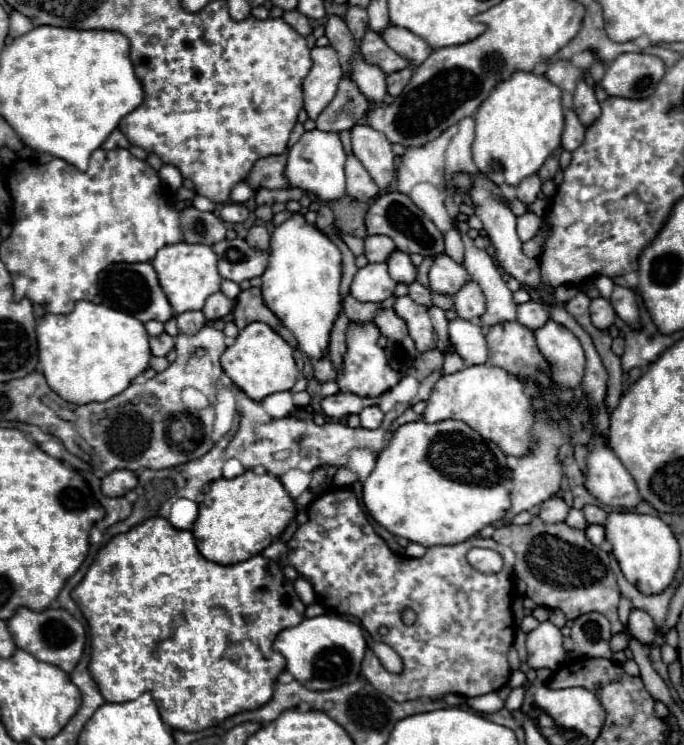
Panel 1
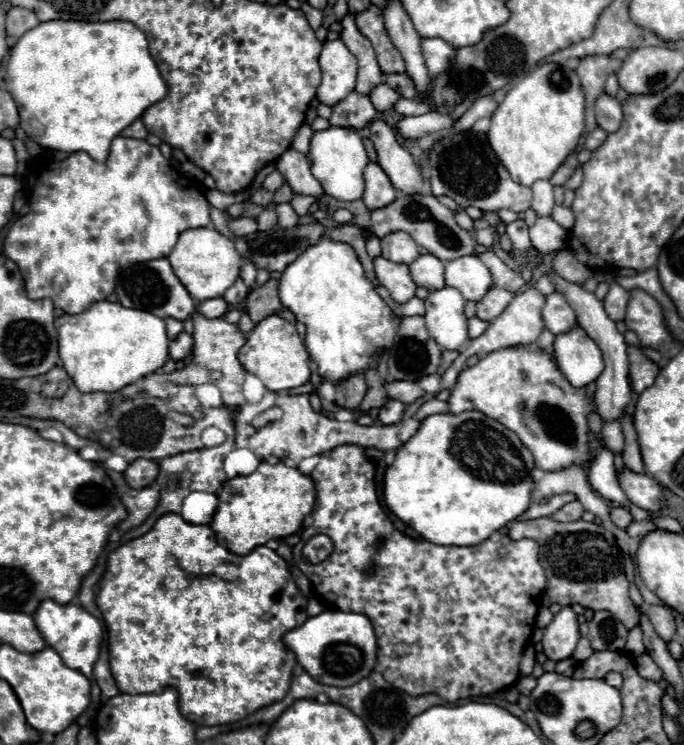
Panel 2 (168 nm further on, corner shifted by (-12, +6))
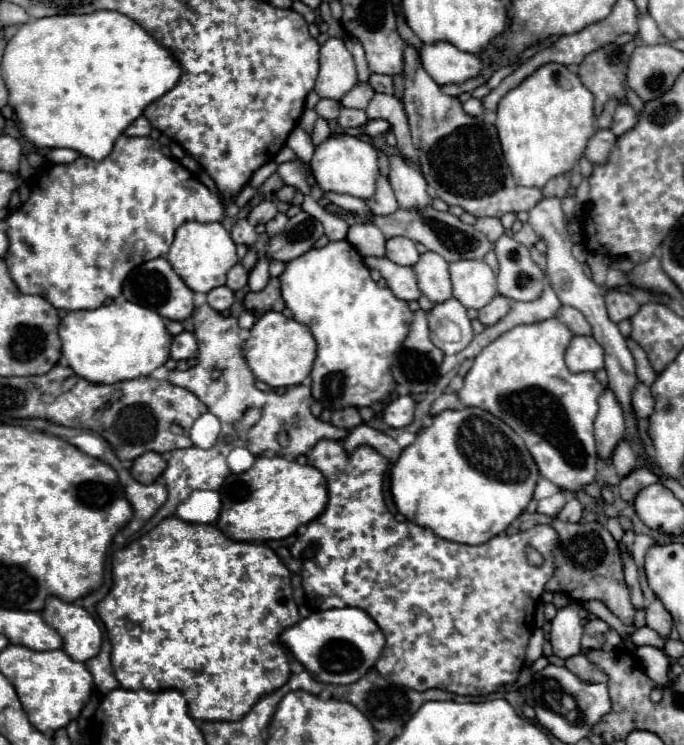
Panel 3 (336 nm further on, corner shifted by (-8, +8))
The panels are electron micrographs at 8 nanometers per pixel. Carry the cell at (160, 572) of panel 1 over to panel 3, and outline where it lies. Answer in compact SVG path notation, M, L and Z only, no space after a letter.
M166 517L160 525L156 525L150 533L144 537L132 541L128 547L118 549L112 557L112 589L108 595L96 605L98 616L108 631L110 643L112 643L112 669L118 679L118 683L124 689L148 689L148 691L160 691L160 689L178 689L186 701L188 711L198 721L238 721L242 719L260 697L280 689L288 677L290 677L290 655L288 651L278 643L280 631L284 627L292 627L300 621L298 607L292 599L292 585L290 585L290 571L284 567L280 557L266 545L256 543L236 543L222 535L222 531L214 525L196 525L186 523L178 517Z

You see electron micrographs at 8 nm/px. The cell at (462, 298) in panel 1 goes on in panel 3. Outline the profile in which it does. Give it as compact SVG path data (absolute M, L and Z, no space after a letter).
M496 295L488 305L484 305L480 311L478 311L478 319L484 323L484 325L494 325L498 319L502 319L512 307L512 299L504 297L504 295Z

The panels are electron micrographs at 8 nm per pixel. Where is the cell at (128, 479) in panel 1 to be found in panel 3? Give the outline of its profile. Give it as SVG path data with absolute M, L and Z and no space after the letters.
M148 451L148 453L140 455L140 459L136 459L132 463L130 471L132 471L132 477L138 483L154 483L164 469L166 469L164 457L154 453L154 451Z

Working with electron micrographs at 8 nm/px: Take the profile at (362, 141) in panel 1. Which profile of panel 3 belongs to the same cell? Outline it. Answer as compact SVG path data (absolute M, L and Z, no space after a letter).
M390 155L390 175L388 181L396 193L400 207L416 207L422 209L430 203L426 193L426 181L422 173L408 165L408 161L400 155Z

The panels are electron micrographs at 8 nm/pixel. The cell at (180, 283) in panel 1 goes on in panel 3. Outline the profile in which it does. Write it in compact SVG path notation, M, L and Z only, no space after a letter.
M184 223L176 229L174 243L166 257L174 271L184 279L184 283L194 293L208 293L214 287L220 287L226 283L226 273L238 263L236 257L236 245L232 243L230 233L224 229L222 223Z

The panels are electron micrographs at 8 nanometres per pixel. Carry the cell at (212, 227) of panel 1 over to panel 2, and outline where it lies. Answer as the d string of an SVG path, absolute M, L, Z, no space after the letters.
M238 217L238 219L230 219L230 231L236 235L236 237L246 237L250 233L256 233L258 231L258 225L254 219L248 219L248 217Z

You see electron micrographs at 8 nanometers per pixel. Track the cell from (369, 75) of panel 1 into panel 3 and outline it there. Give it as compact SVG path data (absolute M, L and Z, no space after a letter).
M376 93L370 101L370 105L366 107L366 115L368 119L386 119L392 123L392 131L398 139L398 151L404 159L418 163L418 155L416 149L412 145L412 137L410 137L410 127L408 127L408 119L402 107L402 101L394 95L384 95L384 93Z

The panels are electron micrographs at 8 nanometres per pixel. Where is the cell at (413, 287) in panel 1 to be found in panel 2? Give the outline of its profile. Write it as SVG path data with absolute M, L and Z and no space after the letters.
M444 287L432 291L426 299L426 325L430 337L450 351L460 351L468 337L468 317L464 315L466 299L458 289Z

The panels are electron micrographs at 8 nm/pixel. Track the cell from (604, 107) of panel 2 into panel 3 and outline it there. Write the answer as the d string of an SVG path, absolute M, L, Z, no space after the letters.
M620 103L620 105L616 107L614 117L612 117L612 127L610 127L610 131L616 133L616 135L622 135L622 133L630 131L634 125L636 125L636 111L634 111L630 105Z

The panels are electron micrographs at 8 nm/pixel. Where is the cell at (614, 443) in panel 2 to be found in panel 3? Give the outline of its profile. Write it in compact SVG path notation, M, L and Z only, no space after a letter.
M622 439L622 441L618 443L618 447L616 447L614 453L612 453L612 463L614 463L614 467L616 467L616 471L618 471L620 477L622 477L622 475L628 475L632 469L636 469L636 467L634 467L634 465L636 465L636 457L634 457L634 453L632 453L628 441Z

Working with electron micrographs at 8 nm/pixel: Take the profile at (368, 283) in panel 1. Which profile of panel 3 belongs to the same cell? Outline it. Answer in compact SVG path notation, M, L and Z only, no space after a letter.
M366 257L364 263L370 269L380 271L380 275L386 279L388 287L392 289L392 293L398 299L402 299L402 301L414 301L414 299L418 299L422 295L420 289L418 289L418 285L416 285L416 277L414 277L412 267L396 265L390 259L386 259L386 257Z

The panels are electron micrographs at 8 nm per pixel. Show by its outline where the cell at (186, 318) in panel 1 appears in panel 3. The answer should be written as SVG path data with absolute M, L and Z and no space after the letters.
M216 287L208 293L208 305L216 311L226 311L234 301L234 293L228 287Z

